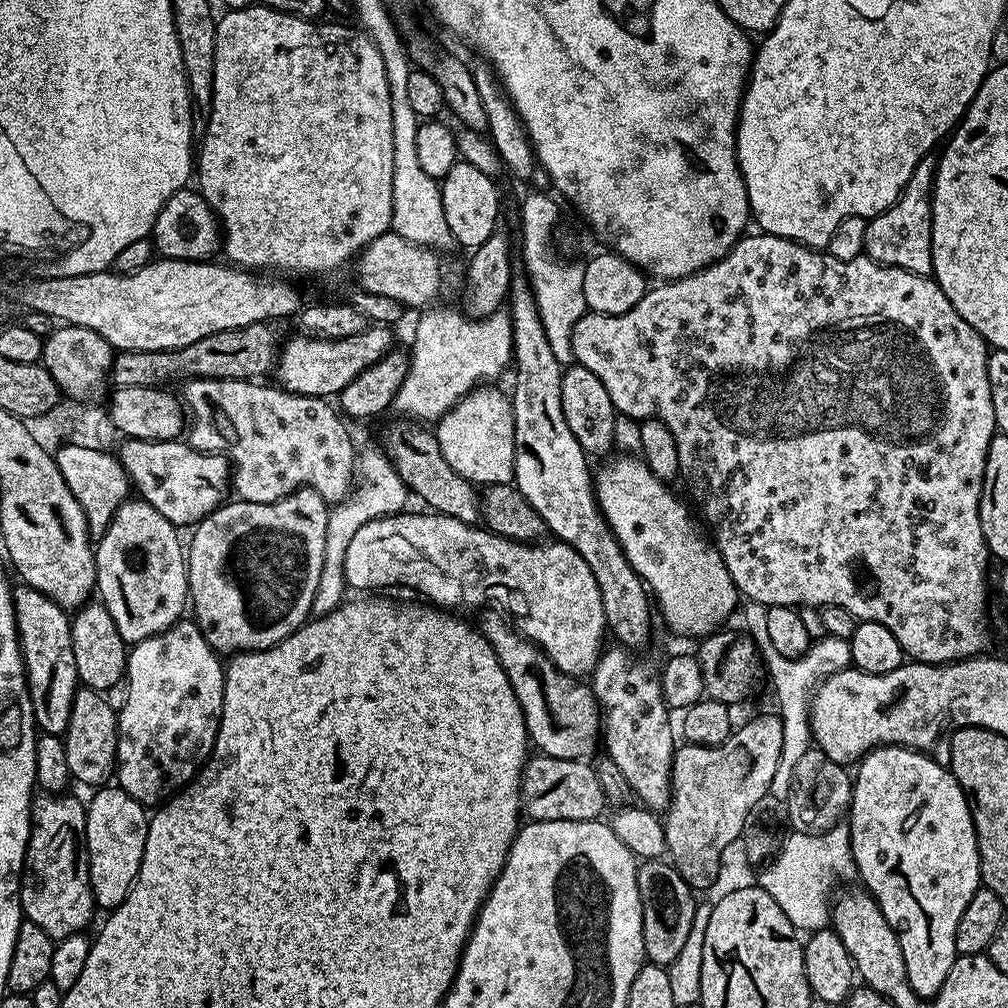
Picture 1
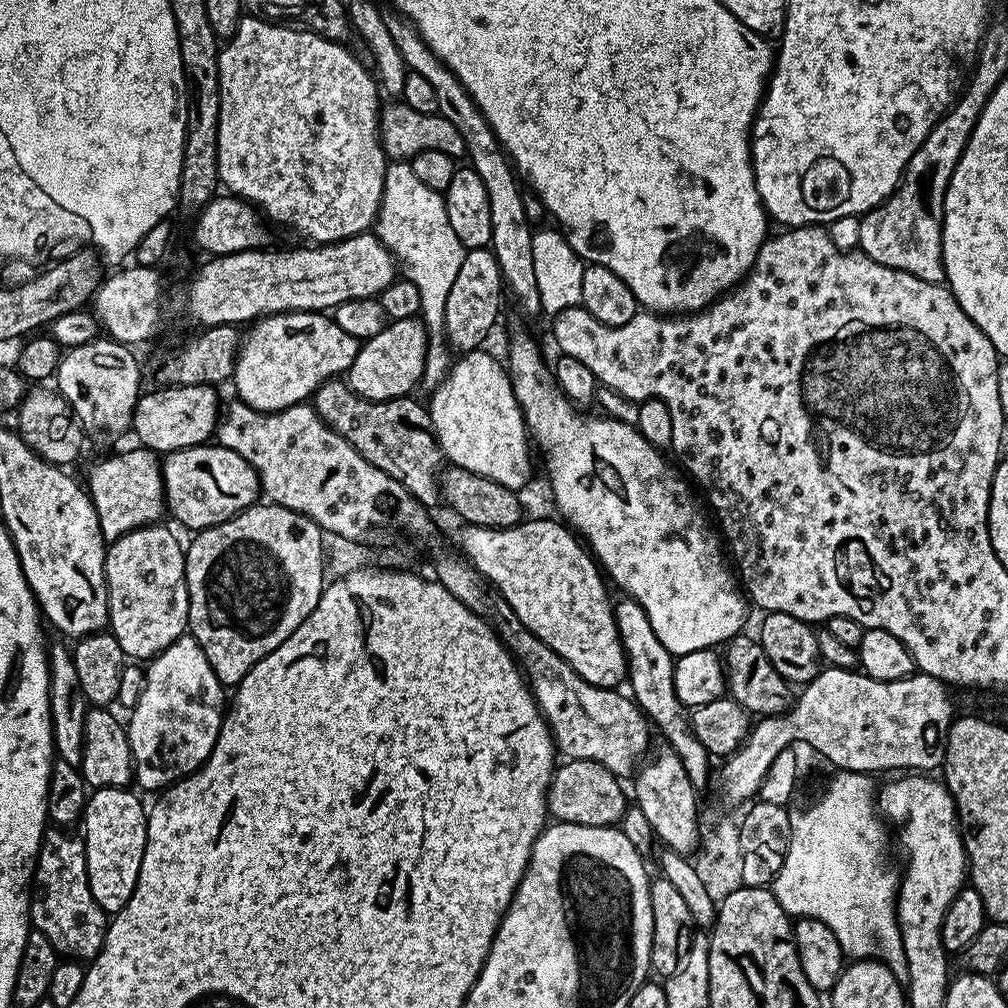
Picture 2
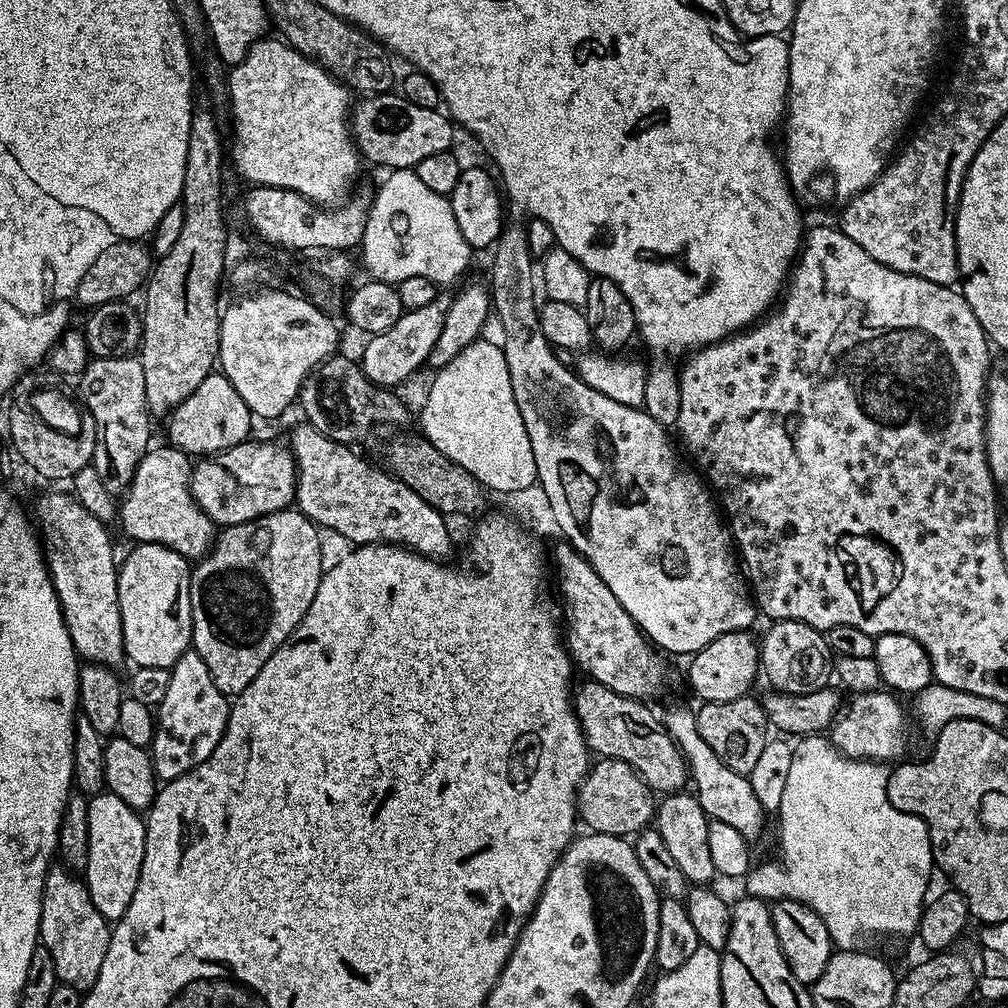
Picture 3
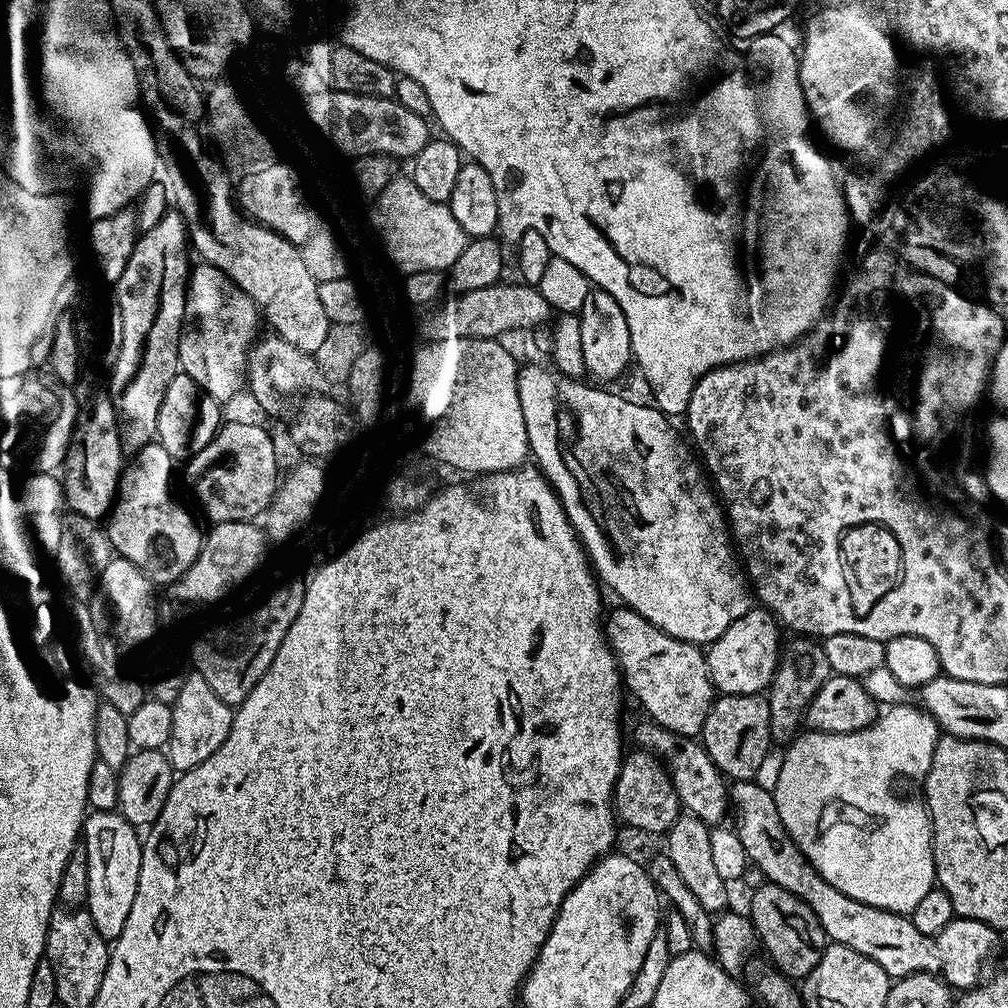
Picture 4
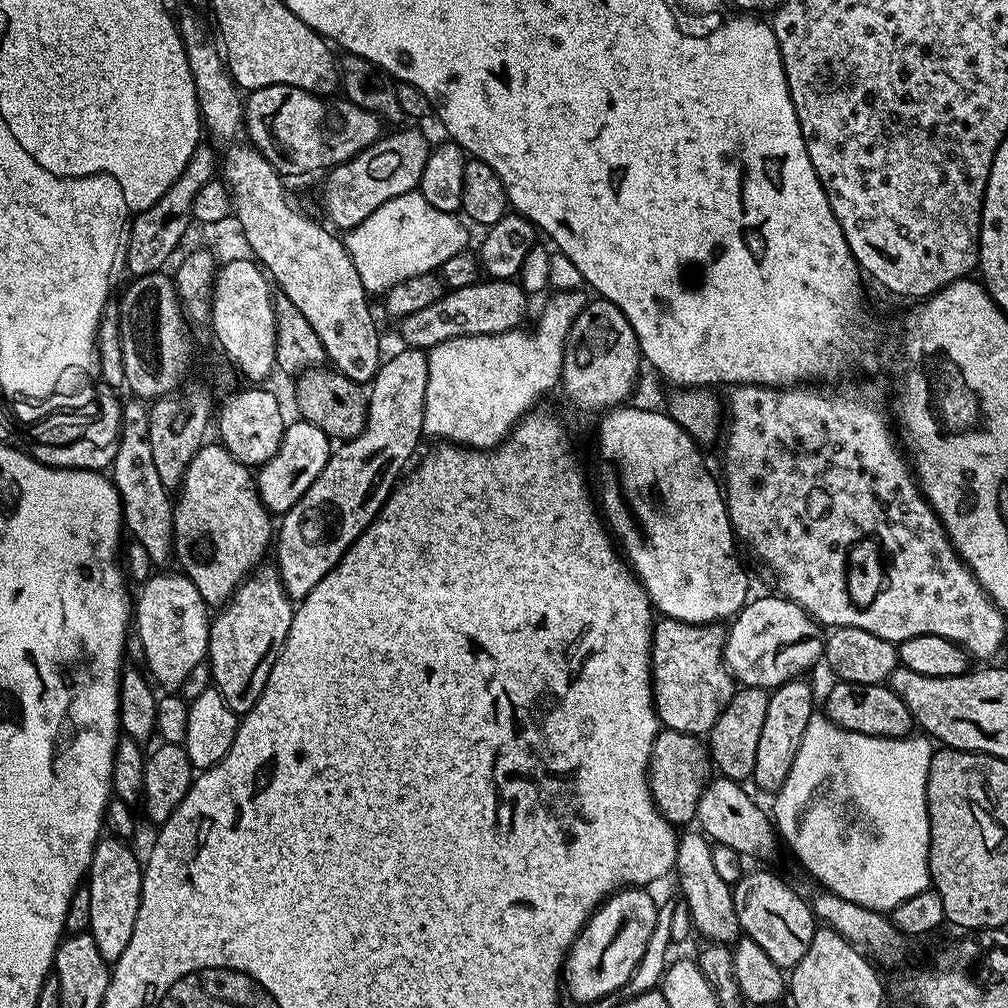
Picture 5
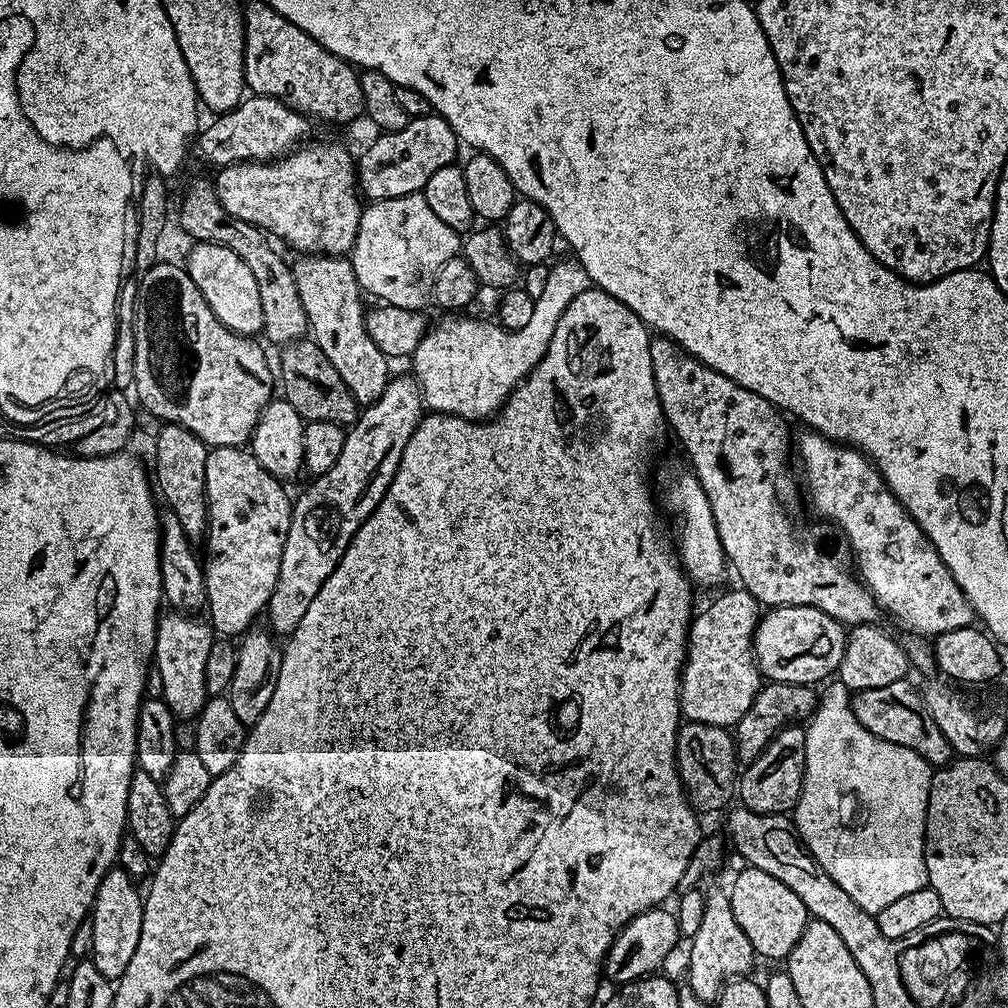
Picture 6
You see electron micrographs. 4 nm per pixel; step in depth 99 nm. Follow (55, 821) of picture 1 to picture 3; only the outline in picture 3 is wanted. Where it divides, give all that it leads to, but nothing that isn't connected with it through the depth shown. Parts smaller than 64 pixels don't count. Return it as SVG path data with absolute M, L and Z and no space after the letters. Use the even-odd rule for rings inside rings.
M63 866L49 867L42 890L39 943L50 950L50 958L54 958L57 981L82 994L90 991L94 982L98 982L98 970L102 970L111 937L110 921L98 914L87 883Z

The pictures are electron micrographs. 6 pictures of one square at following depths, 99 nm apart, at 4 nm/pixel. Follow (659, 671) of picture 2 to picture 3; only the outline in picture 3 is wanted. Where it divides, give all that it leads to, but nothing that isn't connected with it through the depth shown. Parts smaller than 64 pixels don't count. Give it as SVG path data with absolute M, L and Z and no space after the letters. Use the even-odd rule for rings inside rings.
M676 704L668 713L663 713L662 719L664 729L668 731L670 738L674 738L680 753L688 763L690 784L705 814L713 820L734 826L734 829L738 830L738 833L742 834L748 842L758 839L764 832L766 811L762 803L758 802L748 776L745 773L730 770L730 766L726 766L726 762L722 762L722 758L718 758L718 754L714 754L714 750L706 746L702 734L698 734L696 714L691 707L688 709L684 704Z

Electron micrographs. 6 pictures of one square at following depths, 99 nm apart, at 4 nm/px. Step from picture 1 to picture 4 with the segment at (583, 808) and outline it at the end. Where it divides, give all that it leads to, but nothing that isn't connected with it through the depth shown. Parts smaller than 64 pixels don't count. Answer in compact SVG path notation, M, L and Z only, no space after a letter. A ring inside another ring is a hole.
M632 750L623 757L618 787L614 793L614 804L618 816L632 828L640 832L660 832L666 834L674 822L682 815L682 805L672 777L665 765L652 753L643 750Z

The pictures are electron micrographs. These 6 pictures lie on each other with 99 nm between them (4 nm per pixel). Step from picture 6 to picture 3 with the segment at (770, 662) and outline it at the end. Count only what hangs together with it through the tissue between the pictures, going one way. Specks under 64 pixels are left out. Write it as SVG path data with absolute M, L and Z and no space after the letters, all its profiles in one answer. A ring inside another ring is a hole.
M741 630L738 632L727 632L726 634L722 634L718 638L714 638L714 642L710 642L709 644L707 644L707 646L705 646L701 652L695 653L695 655L693 655L691 659L689 659L692 661L690 661L688 664L688 684L690 687L693 688L694 691L696 691L696 696L698 698L697 701L707 702L709 704L713 704L714 702L730 702L731 700L733 700L734 698L738 698L739 696L747 696L753 691L752 683L755 682L756 676L758 680L758 673L761 671L761 666L760 650L757 641L755 639L752 641L752 634L753 633L748 630Z

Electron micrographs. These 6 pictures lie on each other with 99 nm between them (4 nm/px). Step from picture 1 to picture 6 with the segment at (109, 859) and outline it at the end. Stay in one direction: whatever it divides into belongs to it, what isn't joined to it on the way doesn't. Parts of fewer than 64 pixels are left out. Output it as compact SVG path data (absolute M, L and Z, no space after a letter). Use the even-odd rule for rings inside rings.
M113 866L102 878L96 903L90 913L94 926L94 946L90 959L94 966L98 966L98 974L113 982L126 974L126 966L130 966L130 958L134 958L134 950L138 950L138 938L142 934L144 902L141 889L139 892L135 887L139 888L123 868Z

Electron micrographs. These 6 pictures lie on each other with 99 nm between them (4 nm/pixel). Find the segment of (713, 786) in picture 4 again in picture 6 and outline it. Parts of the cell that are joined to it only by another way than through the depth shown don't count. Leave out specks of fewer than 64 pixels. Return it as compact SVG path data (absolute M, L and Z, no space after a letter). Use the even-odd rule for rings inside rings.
M743 806L734 808L727 813L726 836L731 847L745 859L748 866L766 870L766 874L778 878L782 886L790 886L790 890L794 890L794 894L802 898L802 906L806 906L809 917L827 922L837 932L838 938L846 942L846 950L850 950L854 962L858 962L862 974L866 974L866 982L874 982L878 960L886 948L882 942L883 935L876 925L875 915L862 910L862 906L858 906L858 902L854 902L854 898L850 898L850 894L846 894L846 890L842 890L842 886L838 886L838 882L834 882L834 878L830 878L826 870L816 865L816 859L800 843L793 821L787 815L752 812Z

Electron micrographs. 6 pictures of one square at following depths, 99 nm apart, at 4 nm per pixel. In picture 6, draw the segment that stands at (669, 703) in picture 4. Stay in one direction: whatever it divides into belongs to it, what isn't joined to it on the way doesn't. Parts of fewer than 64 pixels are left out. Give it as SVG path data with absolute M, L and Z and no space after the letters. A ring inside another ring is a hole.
M724 592L705 612L697 611L690 621L688 646L684 657L684 670L680 674L680 710L685 721L694 724L713 724L731 729L750 710L754 698L760 693L762 677L752 650L752 637L762 615L756 600L749 592Z

